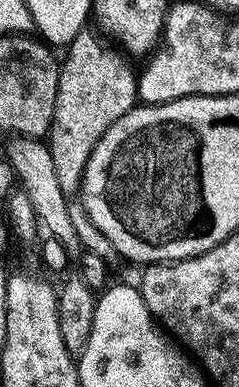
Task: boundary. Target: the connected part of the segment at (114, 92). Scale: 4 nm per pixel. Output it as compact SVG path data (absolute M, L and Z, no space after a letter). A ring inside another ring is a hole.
M87 28L70 43L67 58L63 59L60 78L60 92L57 93L56 116L53 128L48 135L48 145L59 177L60 188L66 199L70 200L69 215L72 226L80 236L85 251L94 253L109 266L119 263L119 256L111 240L96 228L80 200L76 200L82 191L83 174L87 170L88 160L108 130L134 110L139 103L137 73L133 72L129 59L110 45L99 33Z

